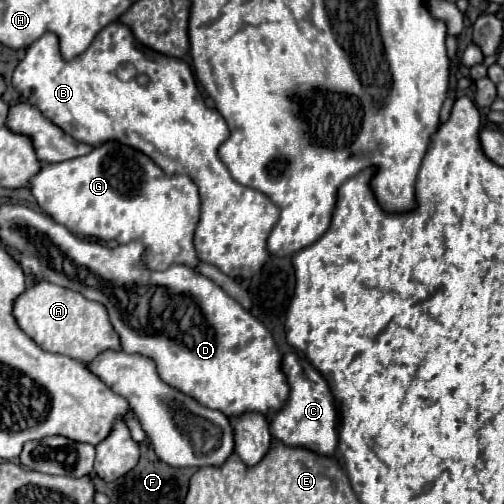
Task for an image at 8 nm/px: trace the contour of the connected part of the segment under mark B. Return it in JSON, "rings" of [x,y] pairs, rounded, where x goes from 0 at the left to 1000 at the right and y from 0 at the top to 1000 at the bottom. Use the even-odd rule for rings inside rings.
{"rings":[[[224,42],[192,65],[169,105],[153,109],[141,121],[129,121],[121,113],[113,69],[93,62],[50,97],[50,113],[38,121],[26,145],[26,173],[46,196],[65,204],[113,252],[145,268],[145,276],[177,284],[181,292],[192,292],[192,284],[208,284],[208,276],[232,276],[272,300],[284,300],[331,347],[375,347],[391,363],[399,387],[399,442],[391,442],[383,474],[391,510],[399,518],[435,530],[454,550],[502,550],[530,522],[534,502],[526,482],[534,458],[554,435],[554,419],[530,387],[470,363],[458,351],[450,327],[435,315],[435,288],[458,268],[454,252],[427,216],[415,216],[407,208],[379,133],[367,121],[292,97],[284,85],[272,81],[252,50]],[[240,125],[268,129],[272,149],[260,161],[240,161],[232,153],[232,133]]]}

